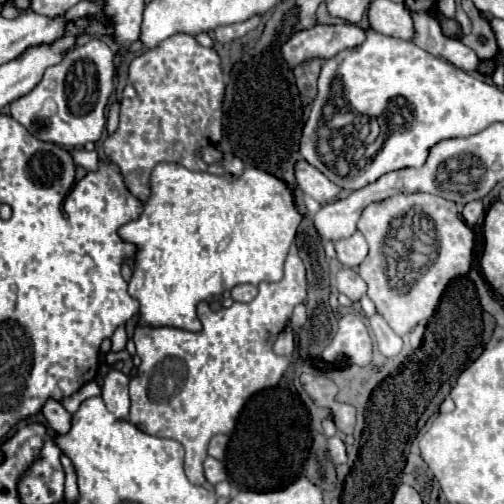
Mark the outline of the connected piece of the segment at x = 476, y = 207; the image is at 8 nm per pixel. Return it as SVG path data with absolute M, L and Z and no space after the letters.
M480 200L466 204L464 210L462 210L462 218L464 218L464 222L466 222L468 226L474 226L482 216L484 216L484 206L482 206Z

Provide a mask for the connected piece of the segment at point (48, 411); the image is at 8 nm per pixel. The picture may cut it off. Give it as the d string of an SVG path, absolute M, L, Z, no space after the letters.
M48 400L42 408L42 414L46 416L50 428L56 432L56 434L66 434L72 426L72 414L68 414L60 402L56 400Z

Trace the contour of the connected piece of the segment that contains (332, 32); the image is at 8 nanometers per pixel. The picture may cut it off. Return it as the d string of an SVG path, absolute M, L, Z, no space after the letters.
M316 24L314 28L306 30L306 32L296 32L282 46L282 56L286 56L286 62L290 64L290 68L294 68L304 60L336 56L338 52L342 52L346 48L354 48L354 46L362 44L364 38L366 38L366 34L360 26Z

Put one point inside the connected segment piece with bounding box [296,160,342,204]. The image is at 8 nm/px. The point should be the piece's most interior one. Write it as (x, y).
(312, 181)

